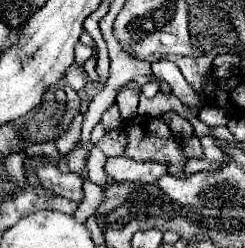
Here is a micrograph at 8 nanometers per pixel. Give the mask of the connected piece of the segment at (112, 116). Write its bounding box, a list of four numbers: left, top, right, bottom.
[101,104,122,131]

